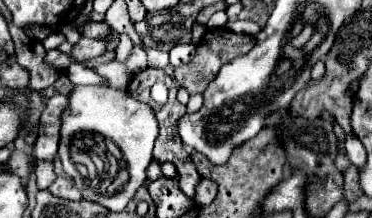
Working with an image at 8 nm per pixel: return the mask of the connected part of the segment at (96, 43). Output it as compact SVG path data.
M81 36L81 40L75 44L73 48L73 58L77 58L79 62L81 60L89 60L89 58L97 58L101 56L105 50L107 50L107 40L103 38L87 38L87 36Z

